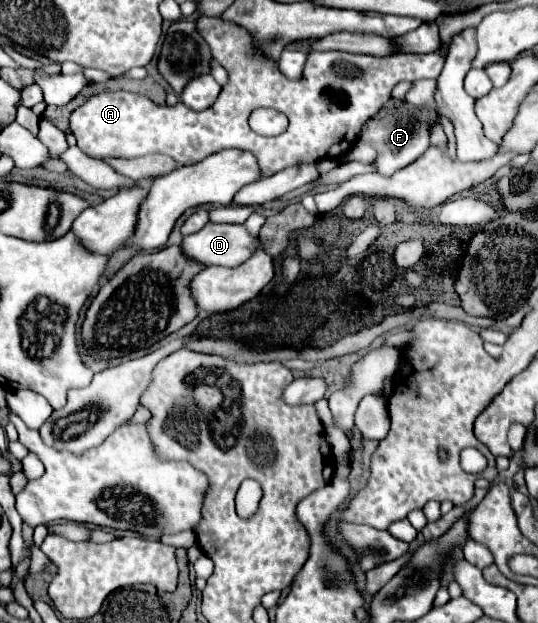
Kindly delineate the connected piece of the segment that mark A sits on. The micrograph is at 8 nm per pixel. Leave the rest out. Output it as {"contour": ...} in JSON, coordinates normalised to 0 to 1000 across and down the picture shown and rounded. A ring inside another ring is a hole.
{"contour":[[[370,26],[366,51],[377,58],[377,64],[388,71],[396,93],[422,112],[426,132],[414,138],[411,151],[403,154],[400,167],[377,180],[359,180],[344,167],[325,170],[296,170],[270,151],[247,151],[247,148],[188,148],[169,154],[154,170],[147,170],[132,183],[132,212],[143,222],[143,234],[169,254],[258,254],[273,247],[310,247],[325,254],[336,266],[344,263],[366,263],[374,254],[385,254],[407,241],[418,238],[441,238],[467,244],[481,257],[481,270],[489,283],[507,283],[511,276],[545,266],[563,263],[571,257],[597,257],[597,254],[626,254],[641,247],[656,228],[664,225],[664,212],[671,209],[675,196],[704,180],[704,173],[723,161],[723,151],[734,135],[749,128],[779,128],[779,125],[812,125],[820,119],[820,109],[827,103],[827,90],[835,80],[835,71],[797,87],[742,87],[742,90],[678,90],[678,87],[649,87],[649,83],[578,83],[567,100],[567,116],[556,128],[533,128],[526,116],[519,116],[515,100],[496,93],[489,83],[474,77],[474,61],[467,61],[467,51],[459,45],[414,32],[411,26]],[[474,173],[511,173],[526,180],[537,189],[537,205],[511,222],[493,222],[474,215],[459,189]]]}

